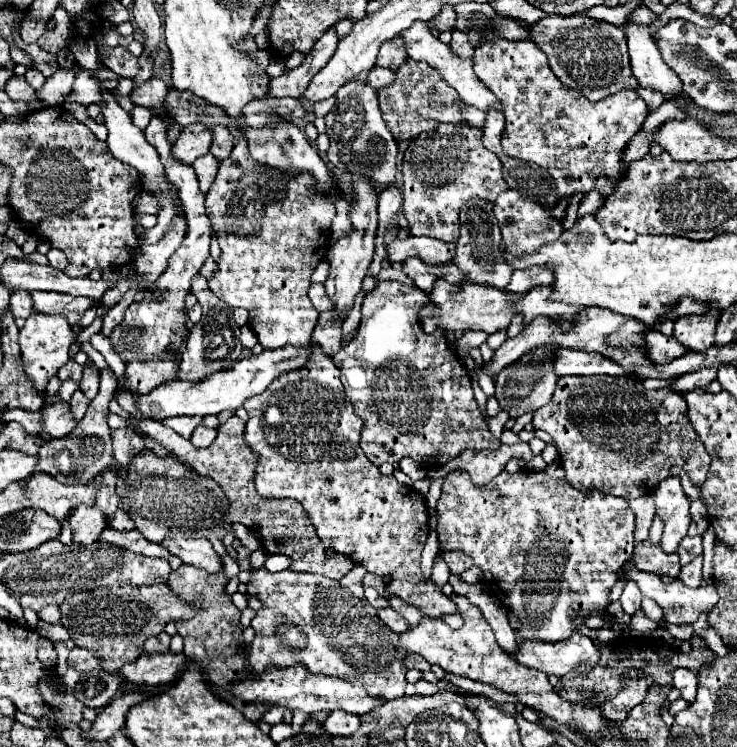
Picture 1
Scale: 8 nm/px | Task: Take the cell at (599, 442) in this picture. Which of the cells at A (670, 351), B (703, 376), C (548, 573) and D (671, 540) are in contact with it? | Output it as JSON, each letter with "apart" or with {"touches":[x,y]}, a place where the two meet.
{"A":"apart","B":{"touches":[676,391]},"C":{"touches":[595,491]},"D":{"touches":[660,481]}}

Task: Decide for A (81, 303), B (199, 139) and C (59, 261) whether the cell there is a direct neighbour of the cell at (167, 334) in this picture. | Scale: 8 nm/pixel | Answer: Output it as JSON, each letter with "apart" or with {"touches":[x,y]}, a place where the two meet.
{"A":"apart","B":{"touches":[178,160]},"C":"apart"}

